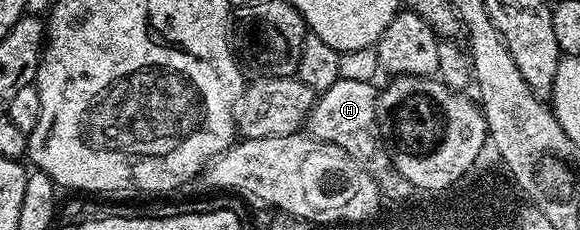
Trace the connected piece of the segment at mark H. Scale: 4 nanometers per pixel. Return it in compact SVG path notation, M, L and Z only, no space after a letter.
M337 80L326 92L320 93L309 112L308 135L315 140L339 146L374 174L387 168L387 148L377 126L378 89L370 82Z

